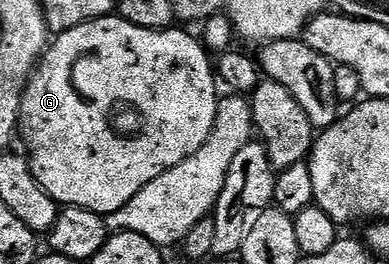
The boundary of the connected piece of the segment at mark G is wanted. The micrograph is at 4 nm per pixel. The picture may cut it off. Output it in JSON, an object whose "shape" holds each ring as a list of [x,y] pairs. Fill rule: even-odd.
{"shape":[[[109,16],[95,18],[92,22],[83,22],[78,28],[70,28],[51,39],[50,45],[45,49],[24,88],[24,98],[20,102],[18,134],[19,137],[24,137],[23,149],[32,163],[32,171],[38,184],[42,184],[44,191],[61,207],[77,206],[105,216],[118,212],[118,208],[122,208],[134,196],[138,196],[138,192],[142,192],[142,188],[146,188],[150,180],[158,180],[162,172],[182,164],[187,158],[194,156],[198,148],[202,148],[202,144],[206,144],[210,132],[216,127],[216,113],[221,103],[221,99],[216,98],[218,74],[214,69],[213,59],[212,62],[208,59],[210,54],[203,41],[199,37],[191,38],[184,30],[176,29],[138,28],[125,18]]]}

